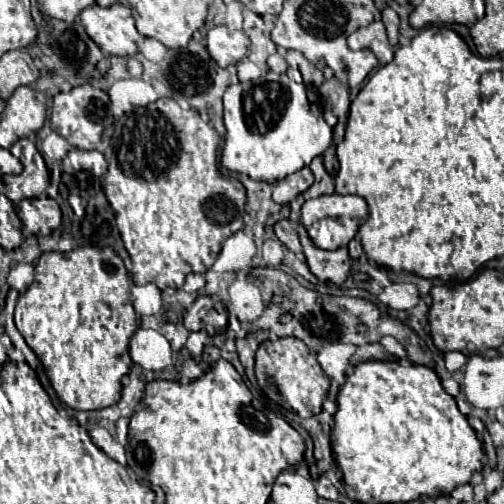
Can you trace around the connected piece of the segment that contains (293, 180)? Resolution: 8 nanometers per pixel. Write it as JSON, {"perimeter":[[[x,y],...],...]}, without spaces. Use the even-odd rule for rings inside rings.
{"perimeter":[[[302,168],[292,176],[286,176],[284,180],[274,184],[274,196],[272,200],[278,204],[288,204],[292,202],[298,194],[306,192],[314,182],[314,176],[310,172],[310,168]]]}

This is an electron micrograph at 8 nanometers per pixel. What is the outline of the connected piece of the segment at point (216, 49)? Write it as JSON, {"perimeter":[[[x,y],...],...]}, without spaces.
{"perimeter":[[[226,26],[210,28],[206,34],[206,48],[220,68],[240,62],[250,46],[250,38],[242,30],[230,30]]]}

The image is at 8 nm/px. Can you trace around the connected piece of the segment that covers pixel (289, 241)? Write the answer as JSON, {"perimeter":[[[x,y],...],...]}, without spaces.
{"perimeter":[[[280,220],[280,222],[276,222],[276,224],[274,224],[274,232],[276,232],[278,240],[280,240],[282,244],[286,244],[288,250],[292,250],[294,254],[300,254],[300,252],[302,252],[302,246],[300,246],[300,242],[298,242],[298,234],[296,234],[296,230],[294,230],[294,226],[292,226],[290,220]]]}

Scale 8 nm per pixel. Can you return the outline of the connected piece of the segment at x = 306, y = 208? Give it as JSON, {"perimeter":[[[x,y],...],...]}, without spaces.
{"perimeter":[[[328,194],[306,200],[302,206],[302,224],[308,230],[312,242],[322,250],[338,250],[348,246],[348,242],[356,236],[360,224],[368,220],[368,204],[360,196],[340,196]]]}

